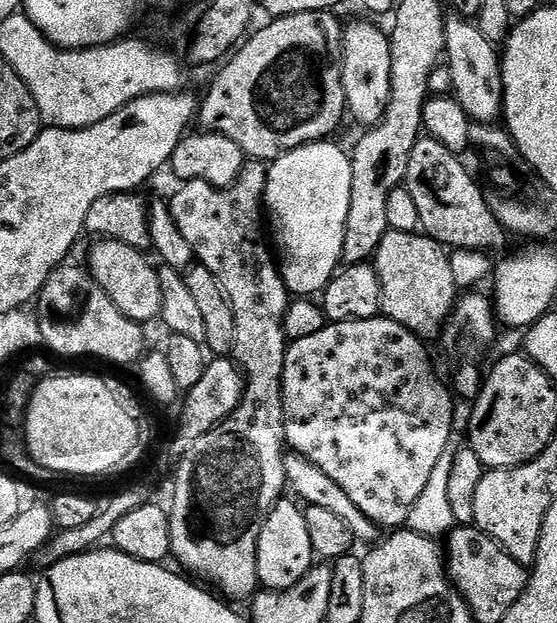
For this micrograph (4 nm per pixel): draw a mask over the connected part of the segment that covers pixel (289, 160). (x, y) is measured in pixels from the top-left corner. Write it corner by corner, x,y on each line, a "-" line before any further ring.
325,140
299,146
268,166
264,193
266,218
278,251
280,275
292,296
319,295
342,266
352,160
346,150
334,143

